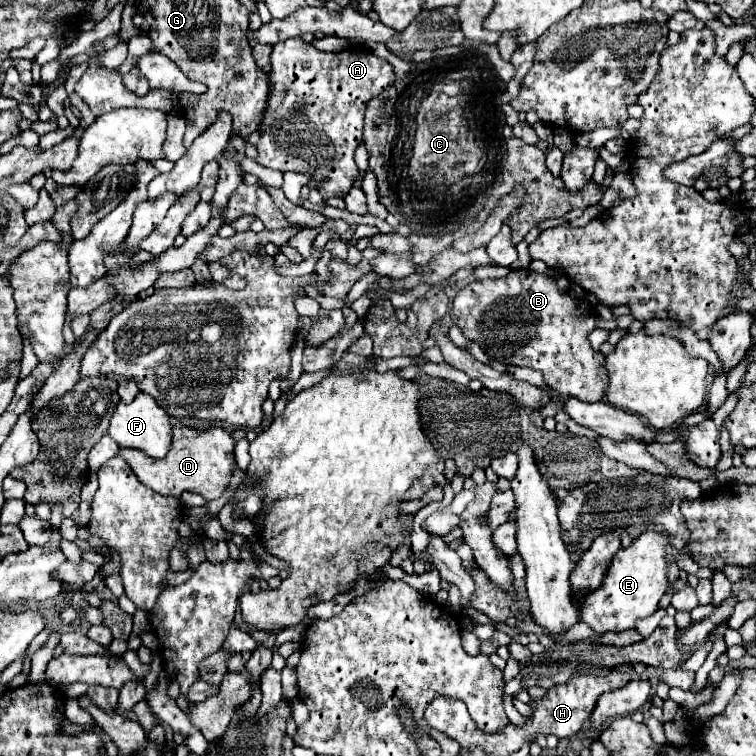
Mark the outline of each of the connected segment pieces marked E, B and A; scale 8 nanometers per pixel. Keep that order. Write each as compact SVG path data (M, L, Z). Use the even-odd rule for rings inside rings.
M646 530L632 542L632 546L620 548L614 554L602 586L594 590L588 596L586 604L580 608L582 620L596 634L604 634L608 630L614 632L630 630L634 628L638 618L650 616L658 610L660 598L670 590L670 580L668 580L670 560L666 556L666 542L668 534L658 530Z
M514 270L498 280L470 282L452 300L452 322L460 326L468 340L480 344L490 360L508 366L534 368L544 374L544 382L562 396L574 396L582 402L598 402L606 394L608 374L604 372L602 354L596 354L588 342L588 334L596 328L598 314L594 306L574 296L572 292L560 292L556 280L534 270Z
M300 36L278 42L270 54L268 86L270 98L260 124L260 140L256 144L256 162L264 168L280 172L302 172L316 182L318 192L324 200L334 196L346 196L352 188L358 168L354 162L354 150L362 140L362 124L366 104L394 84L392 66L374 56L368 48L348 48L344 52L320 52L312 44L304 42Z

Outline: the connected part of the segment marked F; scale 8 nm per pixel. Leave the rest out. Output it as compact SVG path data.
M140 392L130 404L120 402L116 406L116 410L110 418L108 434L120 448L140 448L146 454L150 454L152 458L162 458L162 456L166 456L166 452L170 448L172 424L168 420L168 414L162 410L162 406L158 406L158 402L154 402L154 398Z

